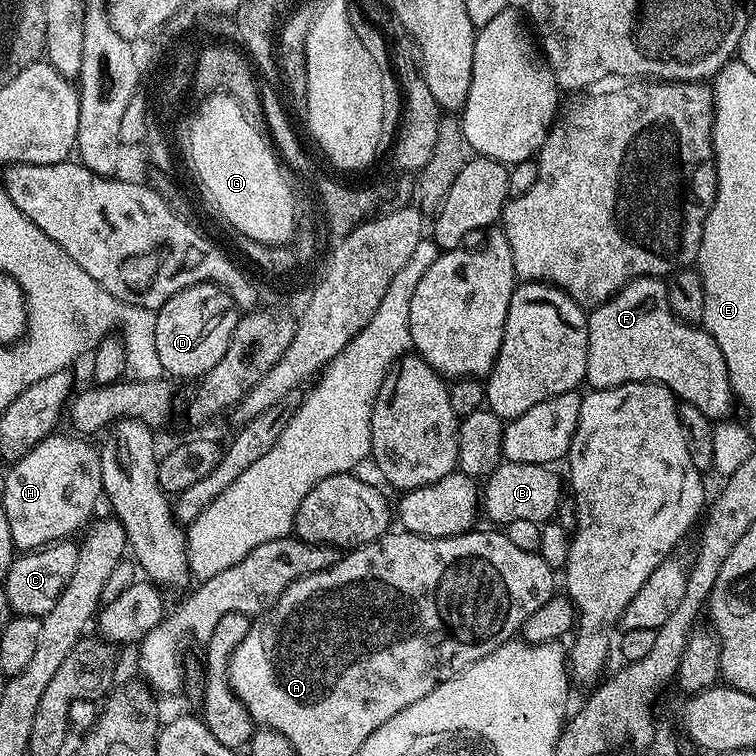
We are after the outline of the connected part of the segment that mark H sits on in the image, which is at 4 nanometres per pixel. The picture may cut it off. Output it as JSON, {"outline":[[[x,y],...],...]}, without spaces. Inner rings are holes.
{"outline":[[[53,434],[41,440],[26,455],[15,461],[11,465],[12,469],[4,476],[2,507],[6,510],[6,518],[10,522],[12,547],[21,553],[47,548],[57,542],[67,541],[80,527],[83,529],[93,519],[92,507],[95,506],[96,499],[101,499],[104,491],[100,452],[97,449],[92,449],[87,444],[89,442],[87,439],[69,435]]]}

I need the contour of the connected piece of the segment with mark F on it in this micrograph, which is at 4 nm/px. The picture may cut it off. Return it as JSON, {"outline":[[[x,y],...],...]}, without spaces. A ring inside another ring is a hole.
{"outline":[[[642,276],[630,281],[622,286],[620,290],[609,297],[604,303],[593,307],[587,313],[588,318],[588,357],[586,358],[586,384],[589,389],[598,388],[617,388],[623,384],[633,384],[634,382],[648,382],[650,384],[664,384],[672,391],[685,405],[697,408],[703,416],[708,417],[713,422],[723,421],[732,412],[732,404],[734,408],[734,397],[732,388],[728,384],[728,367],[726,366],[726,358],[722,358],[722,350],[718,346],[718,342],[714,342],[714,338],[703,327],[694,324],[685,324],[683,320],[674,315],[672,307],[668,301],[668,286],[663,279],[654,276]]]}

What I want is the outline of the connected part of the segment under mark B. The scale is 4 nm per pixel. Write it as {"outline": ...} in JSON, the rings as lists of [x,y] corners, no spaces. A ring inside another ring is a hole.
{"outline":[[[502,462],[492,471],[491,476],[487,477],[485,486],[482,488],[482,508],[488,511],[488,516],[492,520],[497,520],[497,525],[507,526],[510,522],[518,522],[518,518],[526,522],[534,522],[541,526],[549,523],[557,515],[561,507],[560,501],[560,480],[552,473],[551,467],[542,464],[519,464]]]}

